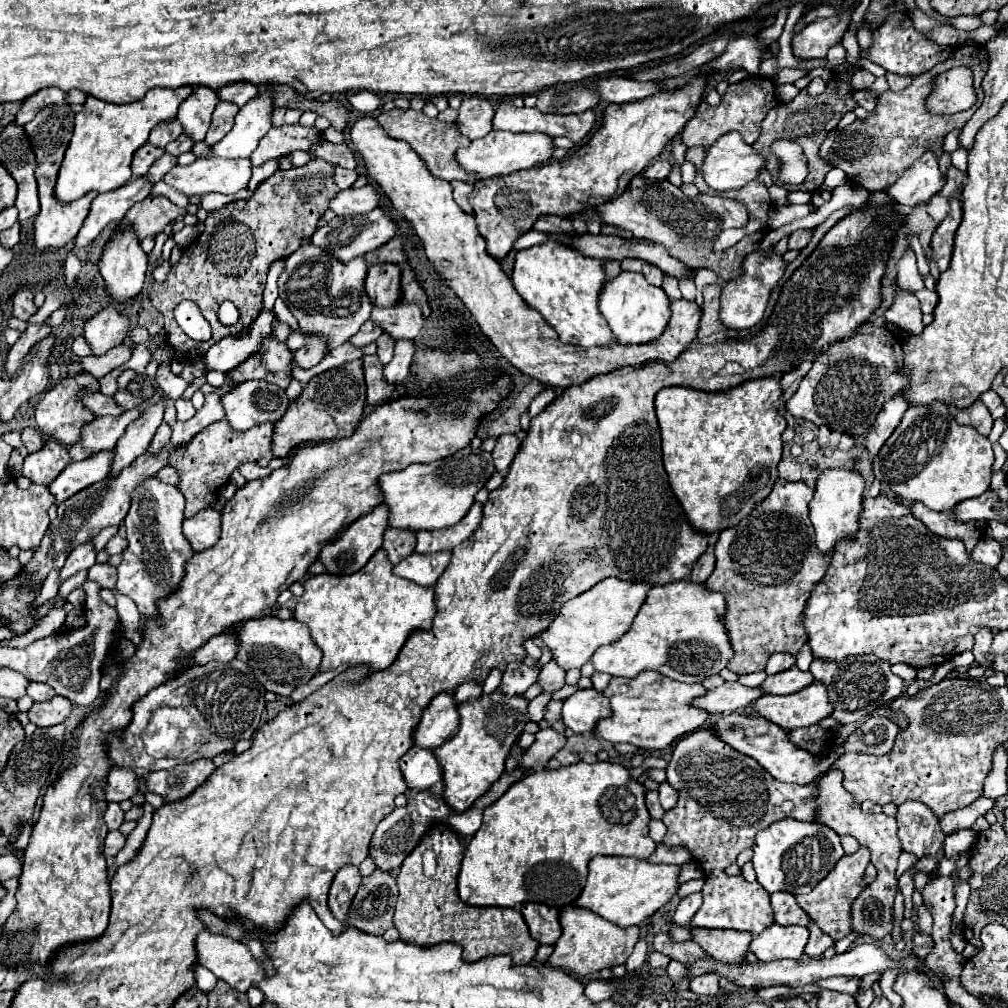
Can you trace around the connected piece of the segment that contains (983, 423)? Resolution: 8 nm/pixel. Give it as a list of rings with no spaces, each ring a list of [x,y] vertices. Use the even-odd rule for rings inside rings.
[[[975,400],[969,408],[965,410],[959,410],[955,406],[949,406],[949,412],[951,416],[959,422],[959,424],[967,424],[967,426],[973,426],[979,434],[987,436],[991,432],[991,426],[993,426],[993,418],[989,414],[989,410],[985,408],[985,404],[981,400]]]

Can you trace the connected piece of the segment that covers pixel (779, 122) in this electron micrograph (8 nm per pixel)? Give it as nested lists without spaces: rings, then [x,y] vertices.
[[[835,76],[835,78],[831,78],[831,80],[827,82],[825,92],[823,92],[821,96],[809,96],[809,94],[807,94],[807,88],[803,88],[803,90],[797,94],[795,100],[791,100],[791,102],[787,102],[787,104],[777,104],[775,108],[771,108],[769,114],[767,114],[767,118],[765,118],[763,124],[761,124],[761,128],[763,128],[763,130],[761,130],[761,136],[759,136],[759,140],[753,144],[753,148],[755,148],[759,154],[763,154],[763,156],[767,158],[767,156],[771,154],[769,146],[771,146],[773,140],[789,138],[789,140],[799,142],[799,144],[803,146],[803,150],[805,150],[805,156],[809,158],[809,176],[807,176],[807,180],[799,186],[799,188],[805,190],[805,192],[815,192],[815,190],[819,190],[821,184],[823,184],[823,180],[825,180],[825,174],[831,170],[831,166],[829,166],[827,162],[823,162],[823,158],[819,156],[819,146],[821,146],[821,142],[825,140],[825,134],[829,134],[831,130],[837,128],[837,124],[839,124],[839,120],[843,118],[843,114],[847,114],[847,112],[851,112],[851,110],[855,110],[855,108],[859,106],[859,104],[853,100],[853,88],[849,88],[849,92],[847,92],[845,96],[841,96],[841,98],[837,96],[839,84],[841,84],[841,80]]]

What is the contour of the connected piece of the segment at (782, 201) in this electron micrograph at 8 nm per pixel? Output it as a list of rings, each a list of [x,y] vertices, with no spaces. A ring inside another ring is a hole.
[[[771,186],[771,188],[769,188],[769,194],[771,194],[771,200],[773,200],[777,206],[789,204],[789,200],[787,200],[789,190],[787,190],[787,188],[783,188],[783,186]]]

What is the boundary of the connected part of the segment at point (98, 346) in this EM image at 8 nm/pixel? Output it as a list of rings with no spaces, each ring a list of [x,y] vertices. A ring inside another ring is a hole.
[[[103,308],[85,324],[85,340],[95,356],[103,356],[107,350],[119,346],[129,336],[129,318],[117,308]]]

